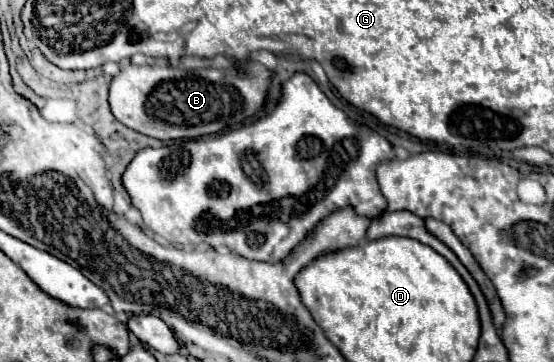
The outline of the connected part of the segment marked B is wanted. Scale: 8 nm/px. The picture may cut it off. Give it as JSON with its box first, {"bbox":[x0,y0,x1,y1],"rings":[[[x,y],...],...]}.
{"bbox":[109,61,271,141],"rings":[[[259,61],[247,63],[247,73],[239,75],[233,67],[227,69],[197,69],[197,73],[187,71],[175,71],[167,67],[149,67],[149,65],[127,65],[121,69],[121,73],[113,79],[109,89],[109,105],[113,115],[127,125],[129,129],[143,133],[147,137],[155,137],[161,141],[169,139],[195,139],[203,135],[215,135],[223,131],[237,129],[235,125],[241,125],[243,121],[251,119],[255,113],[259,113],[269,95],[271,85],[271,71],[261,65]]]}

